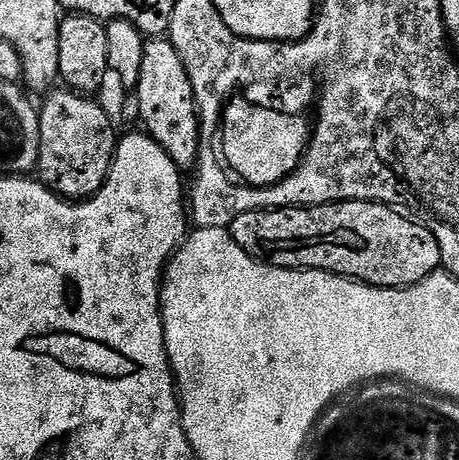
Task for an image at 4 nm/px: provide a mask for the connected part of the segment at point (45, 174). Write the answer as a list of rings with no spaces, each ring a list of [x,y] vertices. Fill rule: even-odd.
[[[55,90],[38,109],[39,163],[37,176],[50,192],[78,202],[95,196],[107,181],[115,157],[116,125],[106,116],[98,99],[70,90]]]

